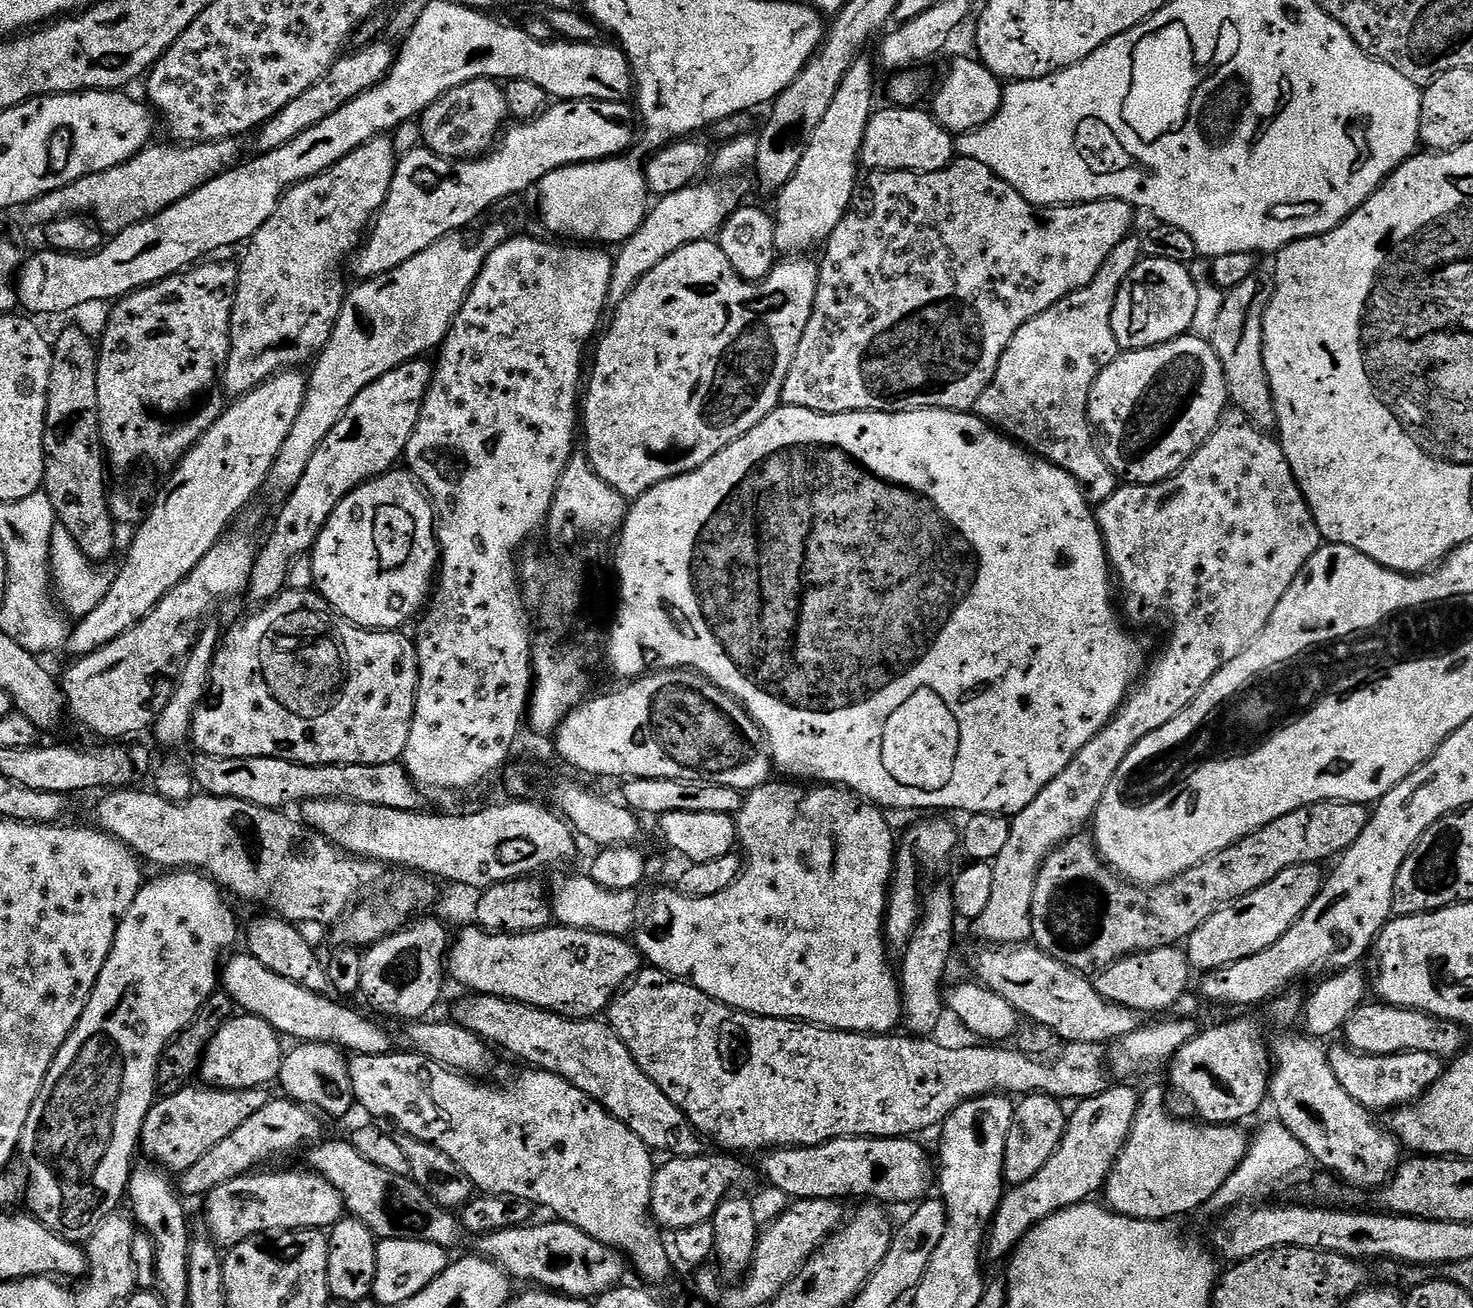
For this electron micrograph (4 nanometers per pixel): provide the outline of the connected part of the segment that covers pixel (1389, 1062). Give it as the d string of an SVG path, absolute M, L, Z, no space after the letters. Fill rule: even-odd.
M1339 1047L1328 1052L1333 1076L1337 1079L1338 1086L1350 1094L1354 1102L1369 1110L1395 1110L1413 1103L1442 1074L1441 1059L1425 1052L1403 1052L1397 1056L1361 1056L1347 1047Z

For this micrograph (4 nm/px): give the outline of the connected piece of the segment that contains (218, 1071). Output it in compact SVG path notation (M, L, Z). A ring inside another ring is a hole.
M247 1014L233 1015L214 1034L214 1038L204 1051L198 1069L198 1076L207 1087L225 1092L244 1092L248 1088L264 1088L268 1083L279 1081L280 1064L286 1055L280 1049L282 1037L262 1018Z

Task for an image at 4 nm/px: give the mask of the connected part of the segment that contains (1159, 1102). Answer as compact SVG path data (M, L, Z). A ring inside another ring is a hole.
M1163 1087L1143 1089L1139 1093L1137 1112L1132 1120L1129 1136L1113 1162L1112 1171L1102 1189L1102 1196L1108 1199L1107 1207L1127 1220L1161 1222L1172 1222L1175 1216L1184 1216L1187 1212L1200 1210L1208 1199L1215 1197L1219 1188L1234 1174L1235 1168L1246 1155L1249 1137L1243 1136L1240 1130L1236 1126L1217 1126L1193 1122L1188 1118L1177 1118L1166 1107L1166 1092Z

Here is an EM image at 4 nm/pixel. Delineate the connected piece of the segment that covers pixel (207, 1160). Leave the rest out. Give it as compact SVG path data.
M286 1098L279 1099L269 1099L268 1104L262 1106L258 1114L254 1114L254 1118L246 1118L246 1122L242 1122L242 1126L238 1126L238 1130L234 1130L230 1138L222 1138L218 1146L213 1146L209 1152L202 1154L202 1158L198 1158L198 1162L194 1162L194 1166L190 1166L190 1170L179 1177L179 1195L207 1197L218 1186L255 1173L259 1164L264 1164L275 1156L284 1156L287 1152L315 1145L321 1139L321 1121L309 1109L293 1104Z

